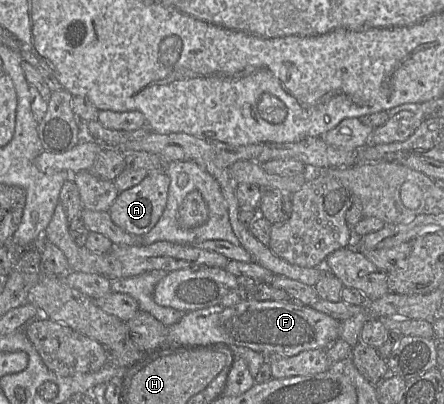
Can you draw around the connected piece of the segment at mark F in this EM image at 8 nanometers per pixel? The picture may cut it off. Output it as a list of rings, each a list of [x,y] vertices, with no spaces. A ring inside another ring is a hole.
[[[246,299],[236,305],[225,307],[222,304],[186,312],[175,324],[168,326],[169,340],[183,343],[207,343],[223,341],[233,346],[247,347],[266,356],[280,354],[292,357],[303,351],[327,349],[340,338],[339,320],[297,302],[255,301]]]

